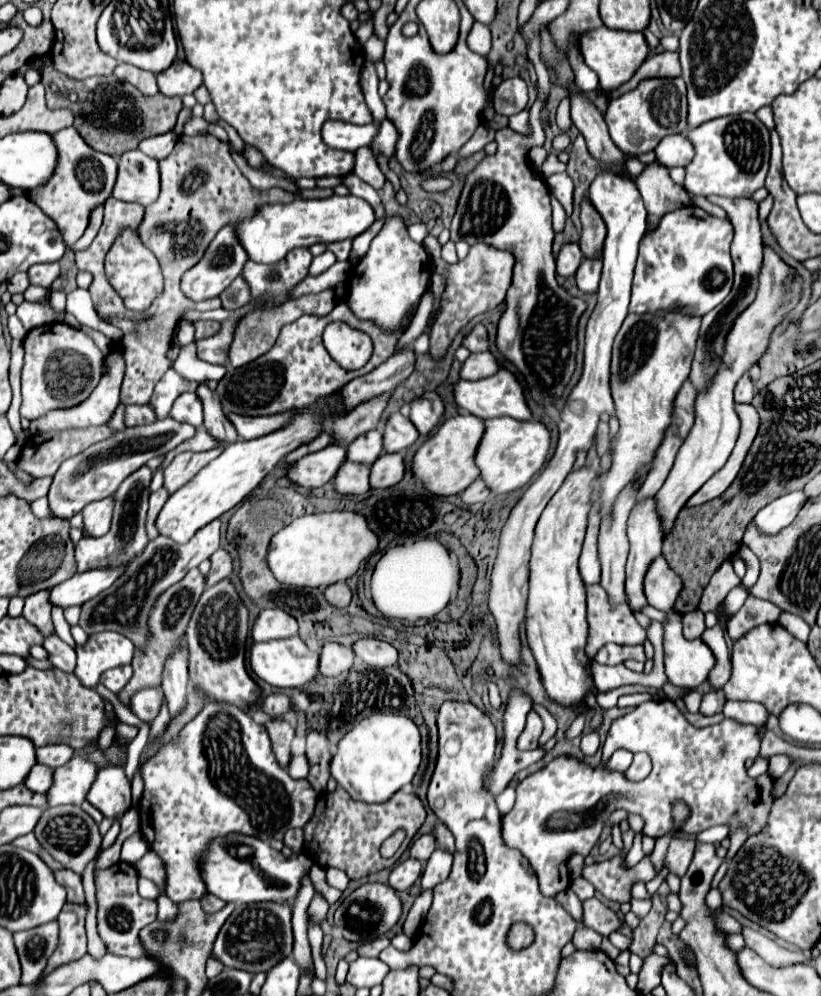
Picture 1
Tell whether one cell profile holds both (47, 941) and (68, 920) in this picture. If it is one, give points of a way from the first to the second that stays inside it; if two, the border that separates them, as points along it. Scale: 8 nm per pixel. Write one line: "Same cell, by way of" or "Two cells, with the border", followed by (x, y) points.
Two cells, with the border (45, 974), (44, 971), (47, 967), (48, 961), (51, 959), (53, 952), (55, 952), (58, 946), (60, 928), (58, 922), (56, 921)

